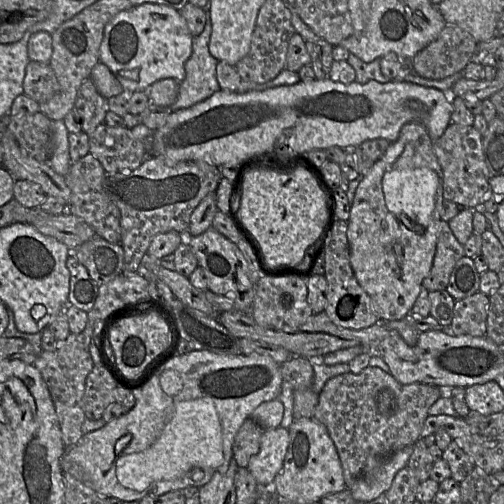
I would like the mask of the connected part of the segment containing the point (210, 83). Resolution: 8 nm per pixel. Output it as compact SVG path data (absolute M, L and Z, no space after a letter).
M209 4L204 9L206 22L202 33L192 39L192 53L185 63L185 78L179 84L176 101L168 106L174 112L192 107L220 90L216 67L218 60L209 52L212 22Z

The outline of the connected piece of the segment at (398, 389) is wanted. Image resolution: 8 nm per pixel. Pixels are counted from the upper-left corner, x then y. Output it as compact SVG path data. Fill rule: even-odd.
M372 366L358 374L347 372L329 379L319 393L313 418L326 426L336 446L346 487L350 489L370 463L413 446L428 409L447 390L423 383L401 384L389 372Z

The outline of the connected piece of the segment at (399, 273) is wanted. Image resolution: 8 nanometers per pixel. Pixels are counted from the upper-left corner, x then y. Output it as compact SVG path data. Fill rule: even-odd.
M412 121L403 125L400 130L399 137L396 141L391 142L390 146L387 148L383 156L375 162L375 164L371 167L371 169L365 175L362 176L362 180L360 181L359 186L355 192L354 200L351 206L350 217L348 219L348 229L347 229L347 240L349 246L350 253L350 264L354 275L363 288L363 290L368 294L371 305L374 313L379 319L379 322L390 322L404 319L407 317L411 308L417 299L421 283L423 279L426 277L428 272L431 269L433 258L436 251L436 244L438 241L438 236L440 233L440 224L441 224L441 208L443 203L443 172L442 168L435 156L433 150L434 142L431 140L426 127L417 121ZM399 215L405 215L410 221L415 224L418 224L425 228L424 233L417 234L414 231L409 230L399 219Z

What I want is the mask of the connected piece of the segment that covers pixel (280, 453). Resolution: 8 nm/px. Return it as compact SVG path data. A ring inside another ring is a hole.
M283 427L264 430L260 450L253 455L247 468L261 488L271 488L281 470L289 446L289 430Z

